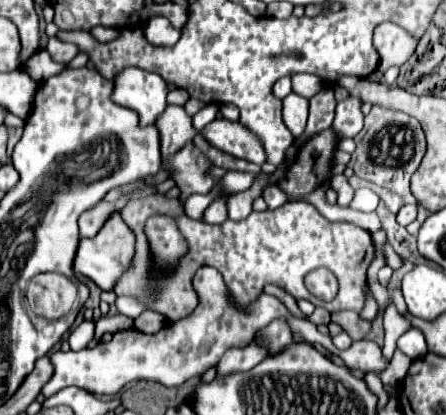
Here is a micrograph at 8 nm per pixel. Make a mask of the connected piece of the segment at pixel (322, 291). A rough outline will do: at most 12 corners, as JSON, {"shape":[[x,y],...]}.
{"shape":[[313,270],[305,286],[315,298],[331,300],[337,278],[329,270]]}

